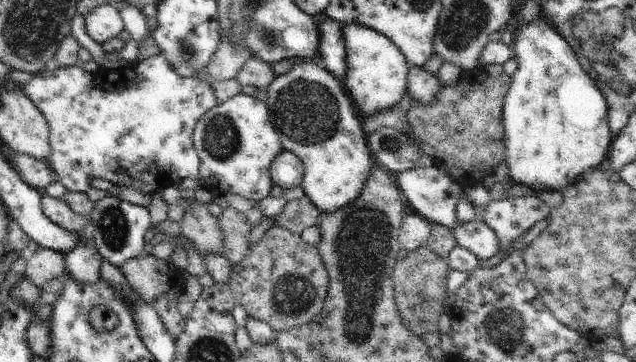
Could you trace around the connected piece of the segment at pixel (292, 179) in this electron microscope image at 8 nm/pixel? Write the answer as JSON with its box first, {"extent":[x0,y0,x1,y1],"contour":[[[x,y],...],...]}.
{"extent":[271,150,304,191],"contour":[[[282,150],[271,163],[271,178],[284,191],[300,187],[303,180],[304,164],[291,151]]]}

